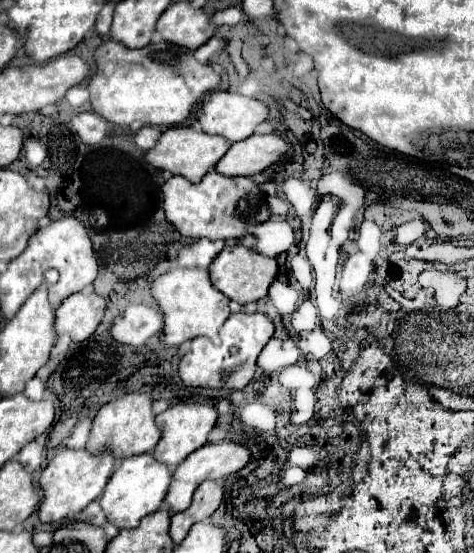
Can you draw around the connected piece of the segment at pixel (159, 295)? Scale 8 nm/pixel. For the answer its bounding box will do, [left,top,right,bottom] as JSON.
[150,269,230,347]

